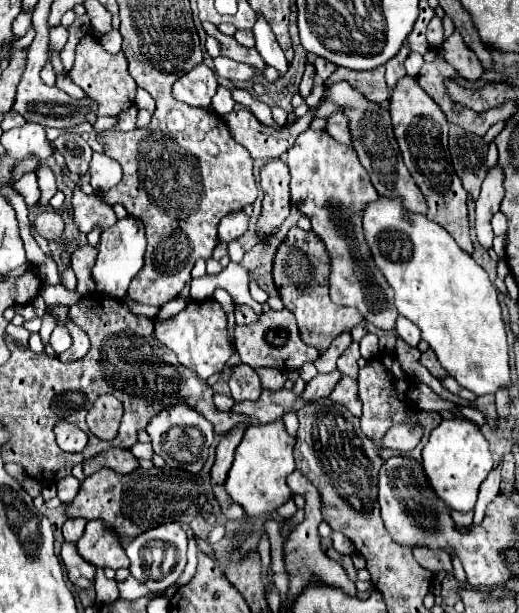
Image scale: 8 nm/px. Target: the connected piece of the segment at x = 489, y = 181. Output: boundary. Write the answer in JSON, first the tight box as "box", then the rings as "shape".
{"box":[475,163,503,249],"shape":[[[495,163],[481,187],[481,195],[477,199],[477,217],[475,217],[475,229],[477,229],[477,239],[479,243],[489,249],[491,241],[493,241],[493,229],[491,229],[491,217],[499,211],[499,205],[503,201],[503,167],[499,163]]]}

